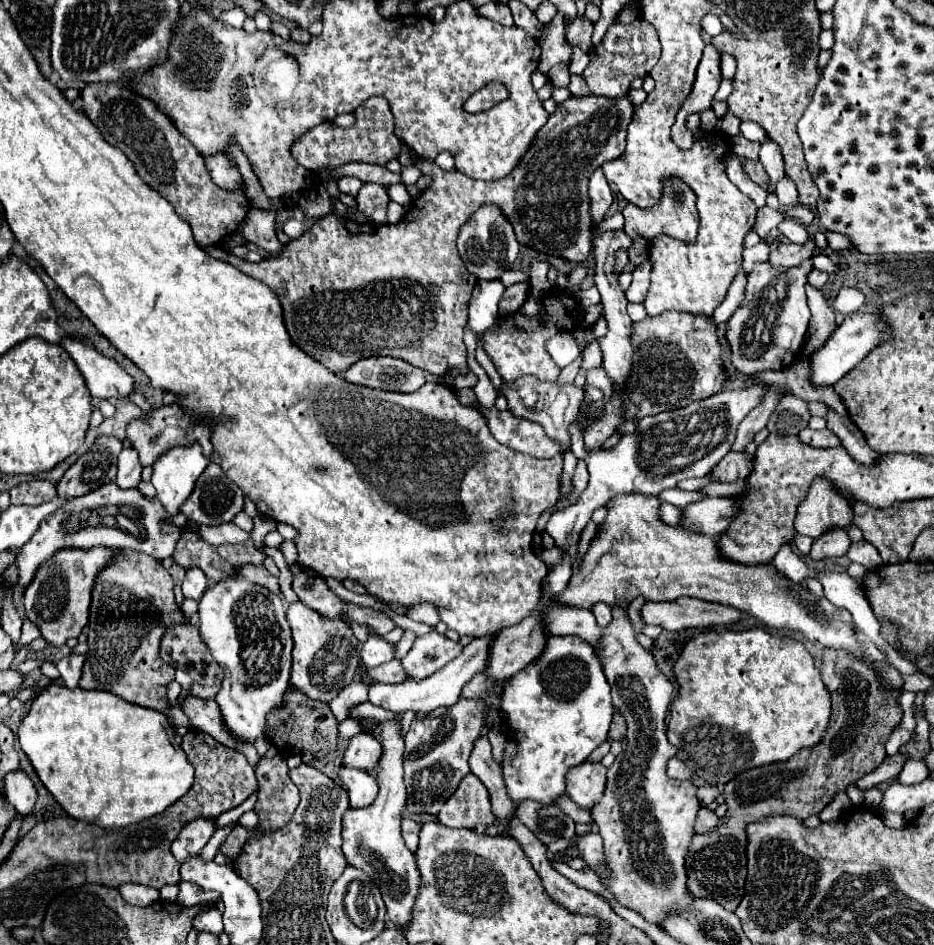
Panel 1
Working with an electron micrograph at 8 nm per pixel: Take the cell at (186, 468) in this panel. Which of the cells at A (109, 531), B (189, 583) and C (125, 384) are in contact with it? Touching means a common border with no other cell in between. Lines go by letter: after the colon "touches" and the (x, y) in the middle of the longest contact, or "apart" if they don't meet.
A: touches (165, 509)
B: apart
C: apart

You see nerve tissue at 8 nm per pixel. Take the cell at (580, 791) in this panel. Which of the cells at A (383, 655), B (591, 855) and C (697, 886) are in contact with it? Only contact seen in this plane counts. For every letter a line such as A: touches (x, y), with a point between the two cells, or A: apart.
A: apart
B: apart
C: apart

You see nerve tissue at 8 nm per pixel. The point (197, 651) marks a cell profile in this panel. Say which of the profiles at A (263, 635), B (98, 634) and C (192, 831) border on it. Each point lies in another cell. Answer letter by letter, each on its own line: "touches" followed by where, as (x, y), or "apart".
A: touches (201, 636)
B: touches (160, 641)
C: apart

